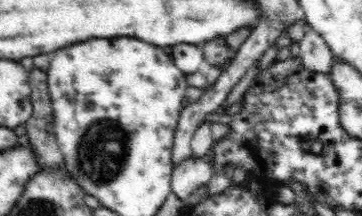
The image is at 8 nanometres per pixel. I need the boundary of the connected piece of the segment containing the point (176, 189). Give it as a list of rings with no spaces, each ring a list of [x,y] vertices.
[[[185,158],[172,171],[171,191],[182,200],[188,198],[201,185],[206,185],[213,174],[205,158]]]

